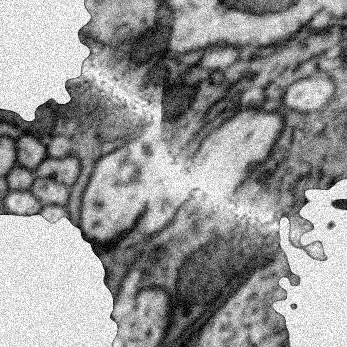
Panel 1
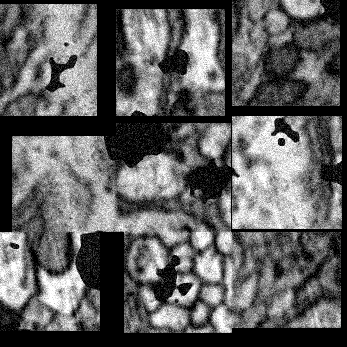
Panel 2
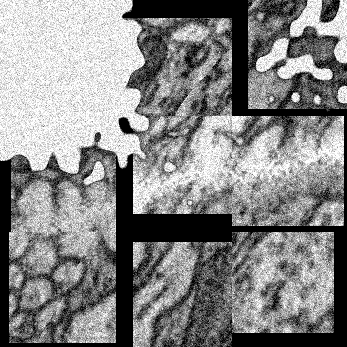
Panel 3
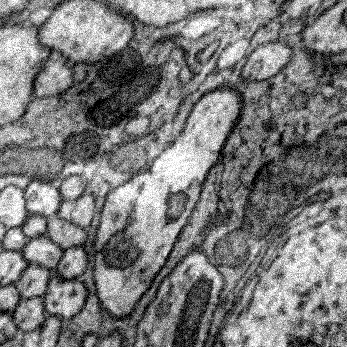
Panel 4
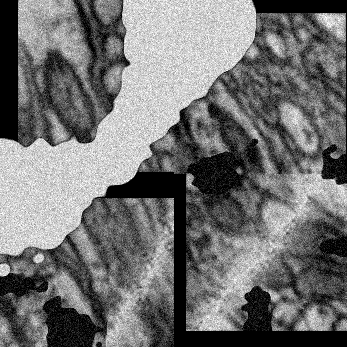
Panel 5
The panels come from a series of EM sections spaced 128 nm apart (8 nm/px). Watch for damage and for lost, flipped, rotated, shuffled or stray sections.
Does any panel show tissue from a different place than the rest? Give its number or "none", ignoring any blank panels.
none

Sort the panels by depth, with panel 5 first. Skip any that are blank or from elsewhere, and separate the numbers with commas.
5, 2, 4, 1, 3

